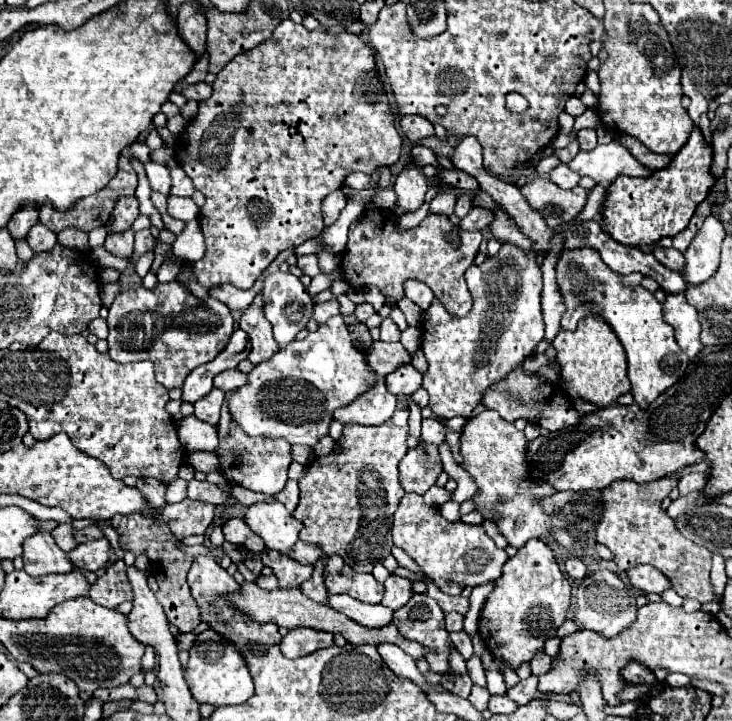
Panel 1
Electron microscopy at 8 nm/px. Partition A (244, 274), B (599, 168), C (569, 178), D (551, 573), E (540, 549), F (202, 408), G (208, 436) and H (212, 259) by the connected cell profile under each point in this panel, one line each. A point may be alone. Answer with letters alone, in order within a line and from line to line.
A H
B
C
D E
F
G

